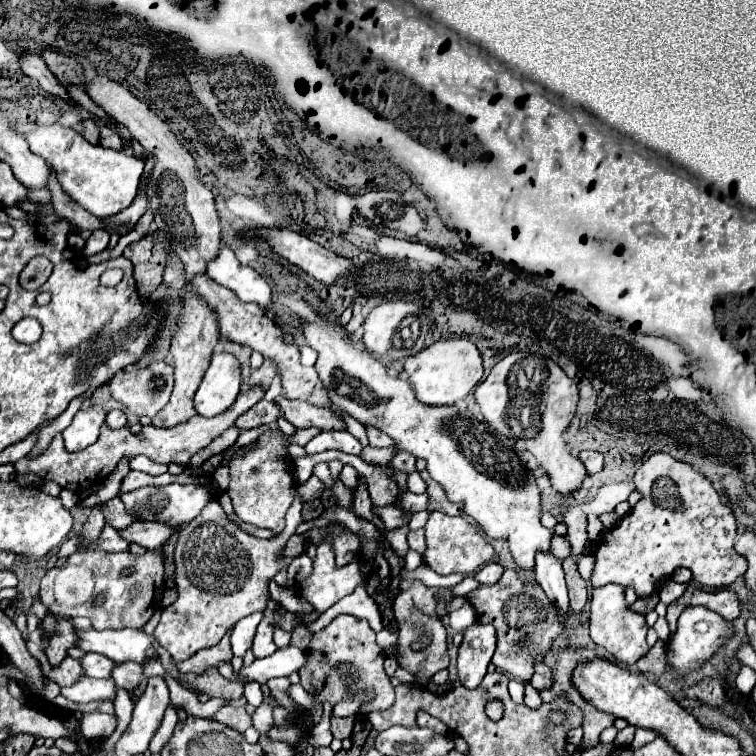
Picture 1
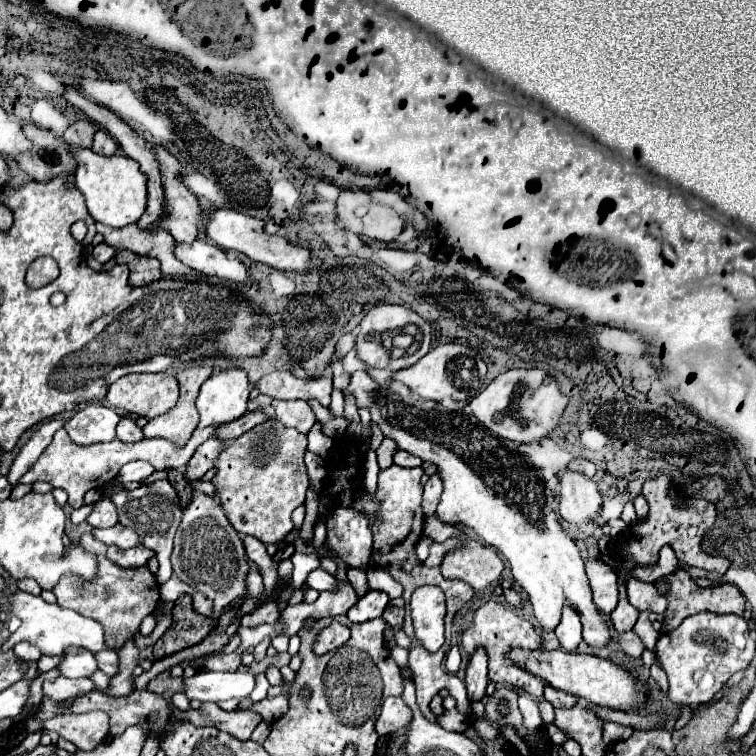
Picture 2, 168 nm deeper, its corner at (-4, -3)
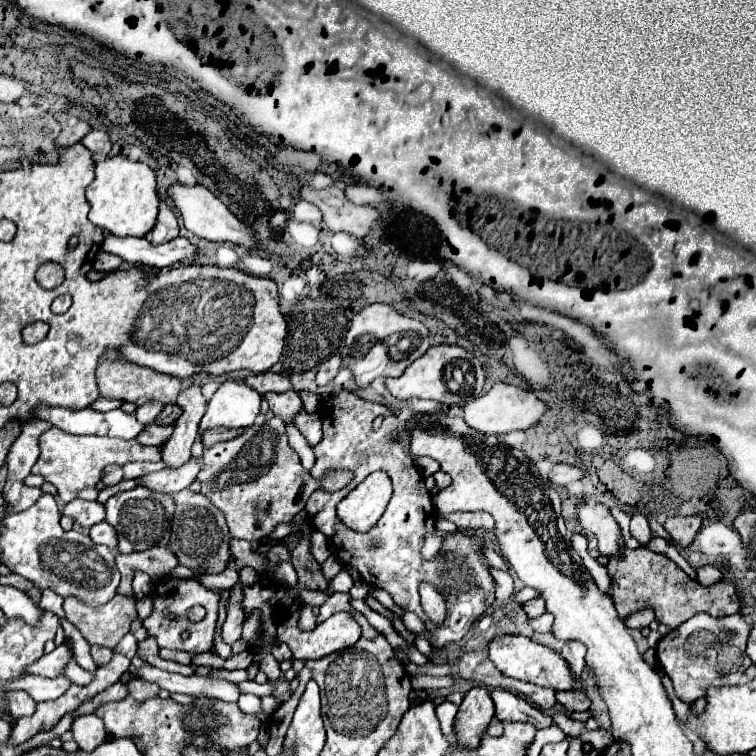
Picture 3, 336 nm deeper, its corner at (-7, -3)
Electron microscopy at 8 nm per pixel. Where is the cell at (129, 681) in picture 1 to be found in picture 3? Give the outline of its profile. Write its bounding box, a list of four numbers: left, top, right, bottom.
[91,646,113,666]

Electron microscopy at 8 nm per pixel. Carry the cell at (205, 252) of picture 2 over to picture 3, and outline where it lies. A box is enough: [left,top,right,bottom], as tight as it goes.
[101,236,199,268]

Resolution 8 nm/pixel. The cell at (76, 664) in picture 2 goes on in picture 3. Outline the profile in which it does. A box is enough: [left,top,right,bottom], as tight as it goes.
[27,644,73,678]

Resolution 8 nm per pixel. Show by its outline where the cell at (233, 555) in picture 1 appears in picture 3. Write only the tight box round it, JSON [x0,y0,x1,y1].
[171,488,231,574]

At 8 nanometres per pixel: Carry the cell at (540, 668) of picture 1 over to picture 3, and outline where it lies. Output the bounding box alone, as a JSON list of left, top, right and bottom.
[555,690,589,712]

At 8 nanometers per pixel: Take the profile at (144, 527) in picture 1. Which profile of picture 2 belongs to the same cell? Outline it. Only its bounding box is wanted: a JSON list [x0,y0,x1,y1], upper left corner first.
[94,524,140,548]

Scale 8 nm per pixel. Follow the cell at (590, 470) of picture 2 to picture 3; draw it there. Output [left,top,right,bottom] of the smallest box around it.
[549,464,585,486]

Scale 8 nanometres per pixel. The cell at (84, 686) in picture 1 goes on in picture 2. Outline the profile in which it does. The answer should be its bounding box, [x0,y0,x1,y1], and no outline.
[42,678,96,702]

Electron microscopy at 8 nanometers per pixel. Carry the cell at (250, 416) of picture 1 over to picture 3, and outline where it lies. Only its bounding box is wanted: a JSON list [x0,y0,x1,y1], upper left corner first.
[201,428,243,448]

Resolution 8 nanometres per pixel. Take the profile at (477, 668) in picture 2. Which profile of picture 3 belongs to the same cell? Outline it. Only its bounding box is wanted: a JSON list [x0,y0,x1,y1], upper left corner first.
[455,686,495,748]

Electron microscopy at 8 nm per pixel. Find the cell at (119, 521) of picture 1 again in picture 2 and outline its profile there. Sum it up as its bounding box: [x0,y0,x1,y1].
[86,498,118,528]

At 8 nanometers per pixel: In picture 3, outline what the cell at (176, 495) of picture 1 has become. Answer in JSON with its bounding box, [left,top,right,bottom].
[105,486,175,552]

